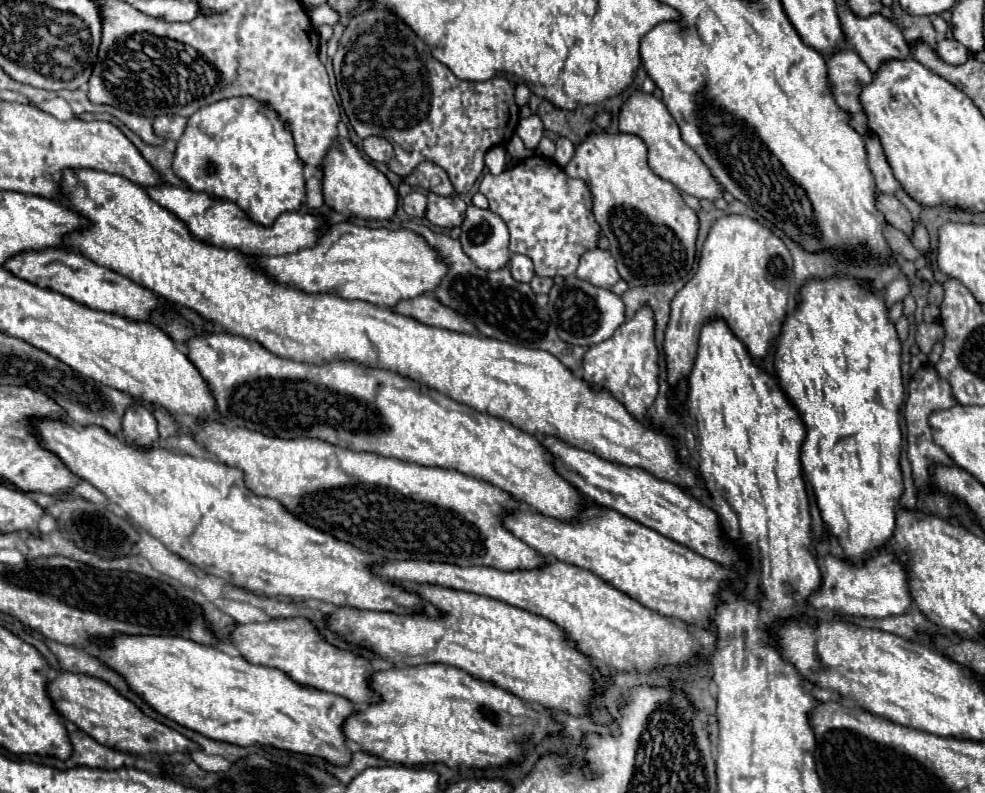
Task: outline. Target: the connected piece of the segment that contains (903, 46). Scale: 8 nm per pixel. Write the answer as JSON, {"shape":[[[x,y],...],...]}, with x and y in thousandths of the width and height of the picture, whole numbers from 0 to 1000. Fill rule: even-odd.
{"shape":[[[853,5],[851,15],[853,15],[853,25],[855,25],[855,35],[857,35],[861,58],[871,66],[871,71],[879,78],[879,83],[887,93],[902,76],[922,76],[924,73],[924,61],[922,61],[922,55],[914,40],[914,35],[910,30],[906,30],[904,25],[899,25],[897,20],[885,18],[883,23],[871,23],[861,13],[859,5]]]}

